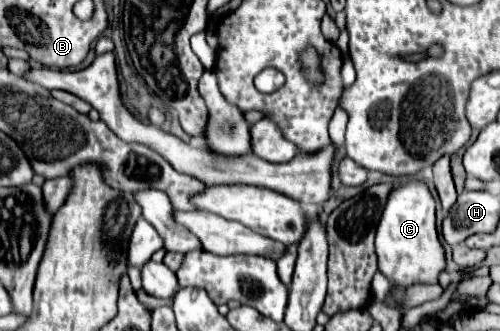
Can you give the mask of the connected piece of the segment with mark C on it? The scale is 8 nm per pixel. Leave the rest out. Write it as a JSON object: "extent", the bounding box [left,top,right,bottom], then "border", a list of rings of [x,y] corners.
{"extent":[375,179,445,285],"border":[[[411,179],[393,187],[377,225],[375,251],[379,257],[379,271],[395,285],[437,283],[437,275],[445,269],[445,251],[435,227],[435,199],[425,181]]]}

